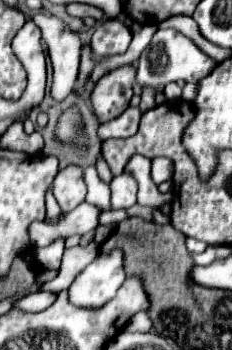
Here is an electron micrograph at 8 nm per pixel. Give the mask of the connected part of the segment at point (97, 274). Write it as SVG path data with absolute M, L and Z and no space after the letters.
M122 249L98 255L70 285L70 301L78 307L102 307L116 295L124 279L126 271Z

